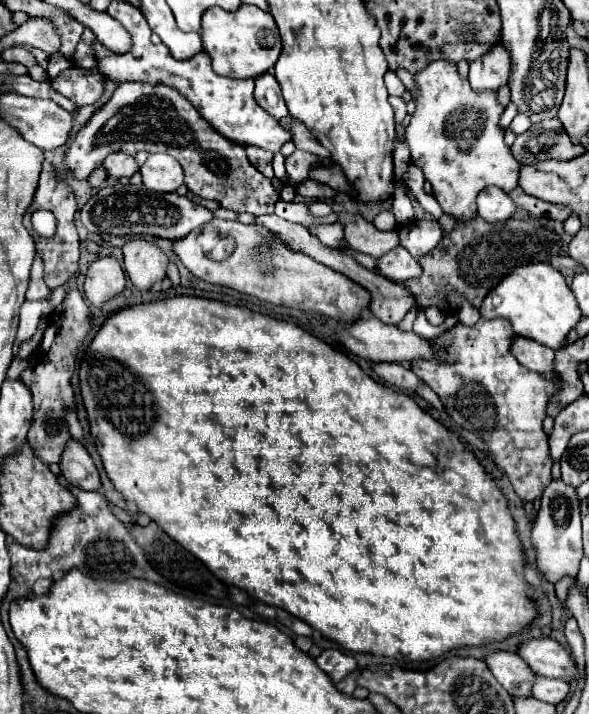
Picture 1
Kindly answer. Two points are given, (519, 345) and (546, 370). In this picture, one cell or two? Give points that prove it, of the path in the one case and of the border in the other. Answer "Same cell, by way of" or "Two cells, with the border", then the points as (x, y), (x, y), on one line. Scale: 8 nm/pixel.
Same cell, by way of (535, 353)

